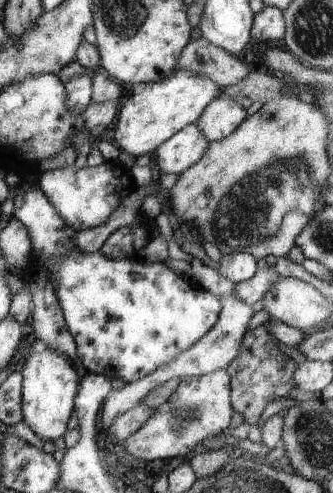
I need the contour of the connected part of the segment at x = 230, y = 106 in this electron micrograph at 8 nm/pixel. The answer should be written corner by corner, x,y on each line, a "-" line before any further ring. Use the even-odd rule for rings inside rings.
220,94
208,104
195,124
210,143
218,142
232,135
245,122
246,116
248,114
239,102
234,102
231,96

